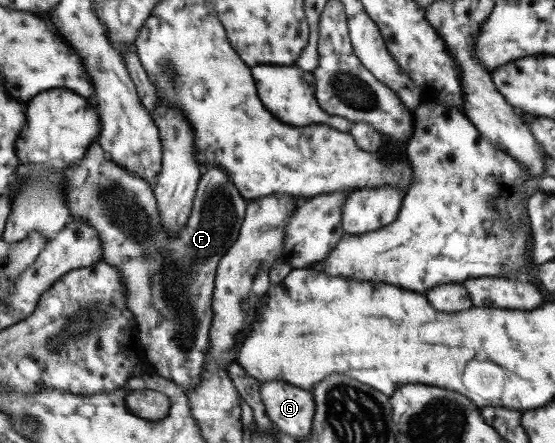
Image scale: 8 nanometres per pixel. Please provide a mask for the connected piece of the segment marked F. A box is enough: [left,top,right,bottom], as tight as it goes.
[63,139,246,395]

